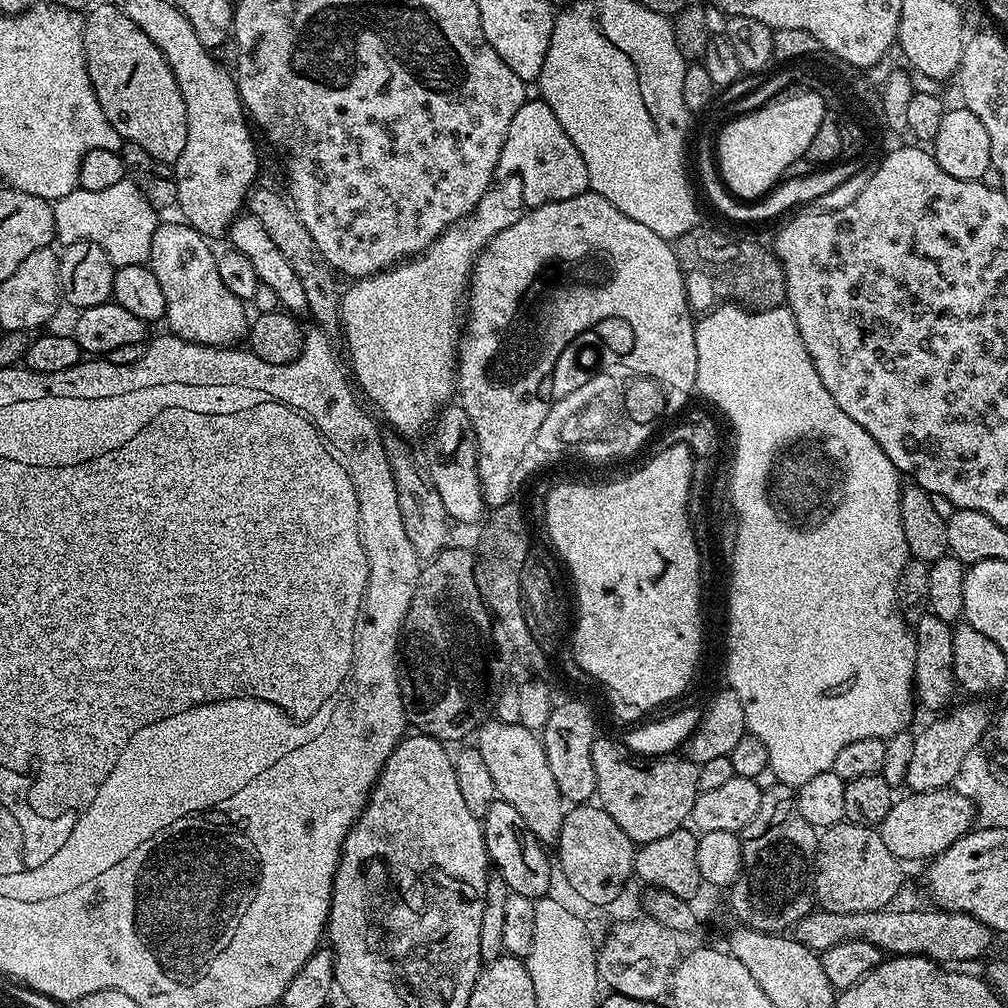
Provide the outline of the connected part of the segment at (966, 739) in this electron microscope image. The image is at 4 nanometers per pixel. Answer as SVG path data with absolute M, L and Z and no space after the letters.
M980 698L969 699L969 704L960 704L953 712L937 715L933 724L915 733L914 754L910 757L910 770L906 770L904 784L913 792L932 792L936 788L947 788L953 783L961 769L962 758L981 747L984 731L989 731L988 708Z

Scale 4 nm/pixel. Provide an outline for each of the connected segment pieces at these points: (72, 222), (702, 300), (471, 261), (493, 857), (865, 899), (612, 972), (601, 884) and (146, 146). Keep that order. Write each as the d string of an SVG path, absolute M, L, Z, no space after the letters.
M126 178L105 190L86 191L77 188L55 201L53 208L57 241L62 242L63 247L88 240L102 247L113 267L147 263L160 217L157 209L150 206L132 180Z
M697 226L692 231L682 234L674 242L676 249L676 257L680 263L680 269L684 275L684 285L686 286L686 298L688 299L688 306L696 314L707 314L712 311L713 308L727 304L729 302L745 302L749 300L749 305L755 306L757 309L763 310L765 308L778 308L785 303L786 289L784 287L784 268L780 264L780 260L776 257L775 251L771 247L763 248L760 244L755 244L752 240L731 240L728 236L723 236L720 232L703 232L703 227Z
M504 176L493 183L471 214L450 225L448 231L442 233L425 252L377 272L375 276L353 279L349 283L352 285L343 289L340 298L340 326L342 340L348 343L348 360L352 363L350 372L355 387L362 396L364 391L363 399L380 411L379 419L384 419L392 427L389 429L393 433L405 438L423 437L433 427L440 409L453 399L462 335L462 313L466 308L472 268L476 265L480 251L498 233L506 230L506 226L514 226L514 222L518 222L525 211L522 178Z
M499 798L493 799L488 813L482 816L484 841L488 847L488 859L496 868L501 879L508 883L509 892L517 892L526 898L536 900L547 896L550 890L551 874L554 864L548 861L549 849L541 844L540 839L530 830L526 818L510 806L510 802Z
M841 822L833 828L825 828L819 833L816 842L816 858L814 861L815 903L823 911L834 914L862 914L878 912L889 907L888 904L900 892L904 884L905 865L882 842L879 831L875 827L867 828L861 824Z
M647 918L617 923L598 948L596 971L605 985L613 993L629 996L635 1000L661 999L660 995L669 991L672 983L672 971L681 959L677 933L666 930L658 922Z
M595 803L578 804L565 811L555 847L560 854L558 869L566 874L575 893L595 906L612 903L633 879L637 845L626 838L622 826Z
M110 2L100 4L92 13L84 16L84 57L90 74L90 82L98 102L102 106L102 114L118 130L121 141L142 146L146 154L158 158L164 164L175 165L182 154L182 146L186 146L186 102L182 98L182 90L178 90L178 82L158 46L146 38L146 34L122 10L118 10Z

